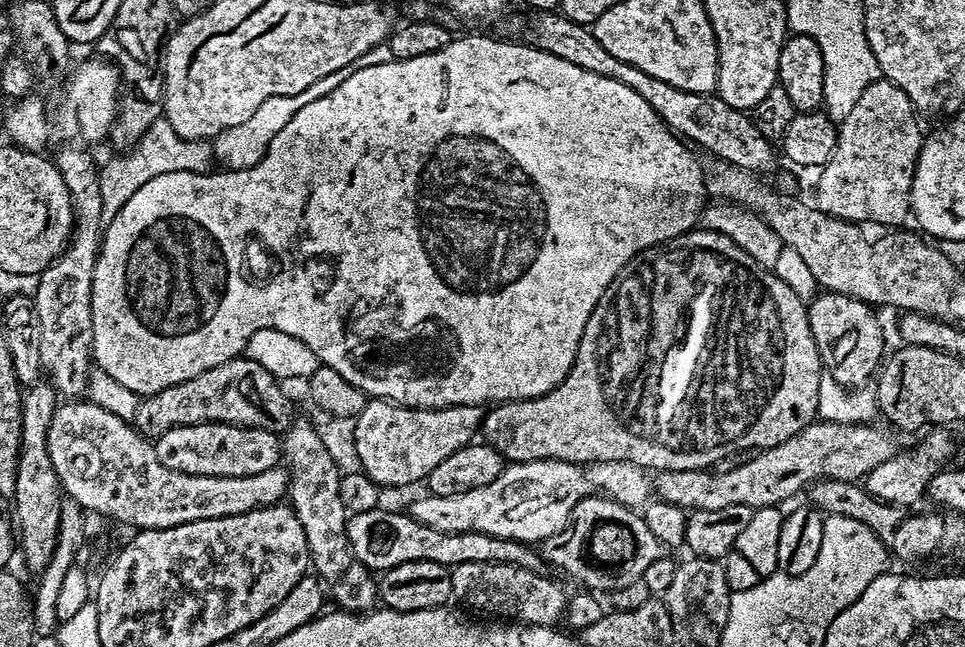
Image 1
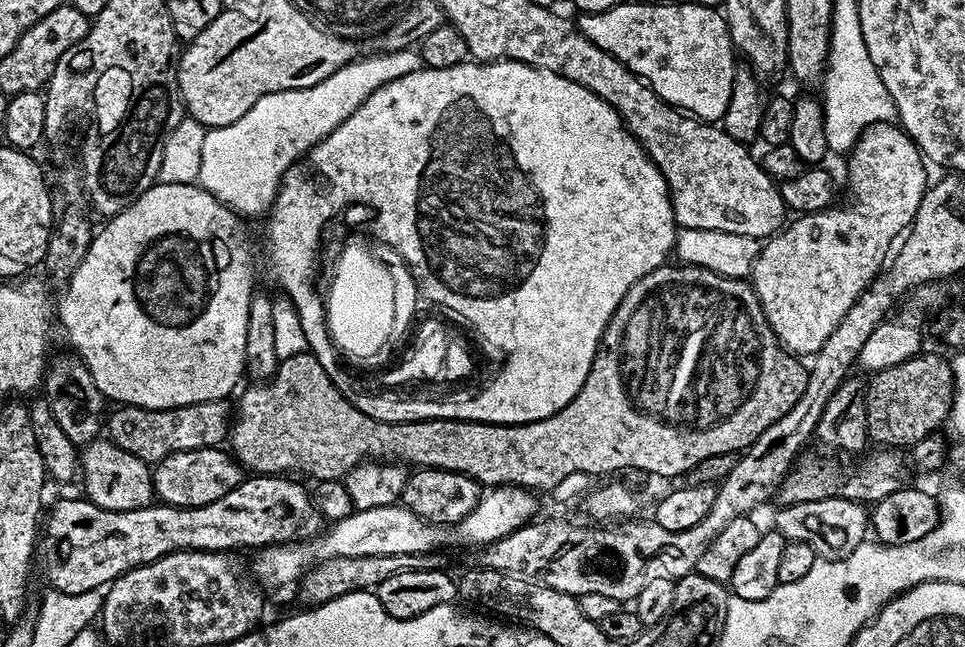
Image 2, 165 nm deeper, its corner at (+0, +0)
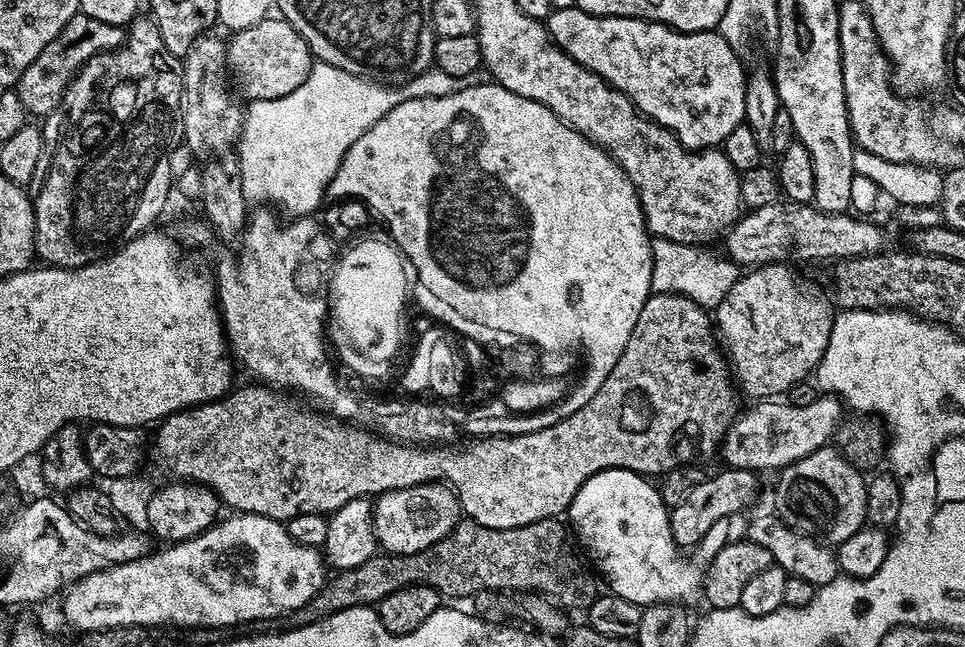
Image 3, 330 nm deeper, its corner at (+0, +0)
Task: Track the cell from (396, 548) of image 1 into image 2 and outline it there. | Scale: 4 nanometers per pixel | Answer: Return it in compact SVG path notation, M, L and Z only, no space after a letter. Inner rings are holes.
M252 474L245 478L241 484L234 486L234 490L230 490L230 494L222 494L222 498L218 498L218 502L210 502L206 506L194 506L193 508L175 508L172 504L153 502L147 508L115 512L114 510L102 510L97 504L92 503L87 498L79 498L80 500L60 500L49 512L47 509L46 519L42 524L42 535L38 540L38 572L40 568L41 574L48 579L48 583L46 584L49 589L64 591L66 594L83 594L87 591L103 589L122 574L126 574L143 564L154 562L171 552L227 552L229 550L240 550L236 549L240 547L259 550L274 544L299 544L306 540L312 540L315 536L325 531L326 520L312 503L309 489L304 489L302 485L295 484L292 480L295 479L289 478L284 474Z

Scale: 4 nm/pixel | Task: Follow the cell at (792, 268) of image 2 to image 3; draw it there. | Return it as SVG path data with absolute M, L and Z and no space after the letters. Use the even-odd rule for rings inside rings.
M787 263L765 264L745 271L740 279L734 282L734 286L728 291L726 298L722 298L722 302L716 305L714 309L714 328L718 333L719 339L722 341L723 347L726 349L727 355L731 357L730 371L734 377L735 383L738 385L739 391L743 393L743 395L745 392L748 396L756 396L752 398L776 398L779 397L776 396L779 392L788 394L796 385L803 385L805 381L815 373L818 362L826 350L826 342L830 342L830 330L832 329L832 321L834 319L833 301L826 295L825 289L823 292L818 285L811 284L810 281L803 280L800 276L795 276L788 268L791 267L789 267Z

